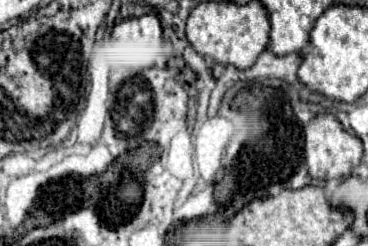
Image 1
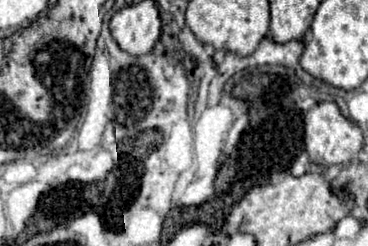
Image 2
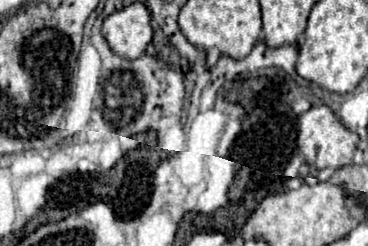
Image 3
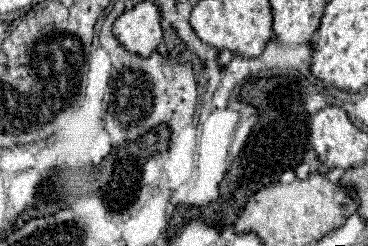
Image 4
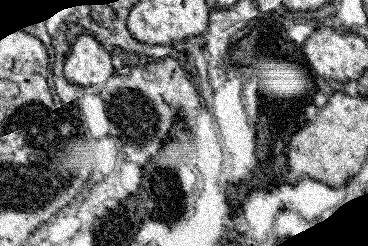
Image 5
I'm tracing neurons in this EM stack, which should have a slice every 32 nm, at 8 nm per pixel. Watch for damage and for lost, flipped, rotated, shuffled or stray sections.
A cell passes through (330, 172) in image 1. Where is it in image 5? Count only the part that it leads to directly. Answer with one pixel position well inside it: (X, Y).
(334, 56)

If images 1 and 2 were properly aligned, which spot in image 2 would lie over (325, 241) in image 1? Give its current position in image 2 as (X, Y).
(323, 232)

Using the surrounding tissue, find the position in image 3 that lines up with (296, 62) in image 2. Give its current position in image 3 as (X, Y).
(288, 68)

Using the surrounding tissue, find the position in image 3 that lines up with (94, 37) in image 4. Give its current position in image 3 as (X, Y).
(84, 34)

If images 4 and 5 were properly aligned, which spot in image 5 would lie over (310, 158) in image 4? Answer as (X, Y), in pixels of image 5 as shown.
(322, 89)

